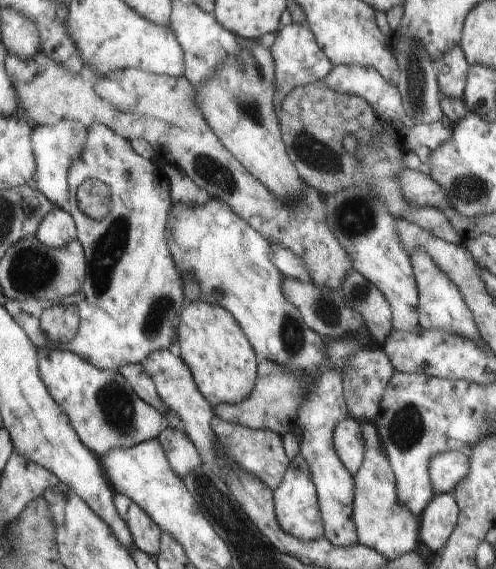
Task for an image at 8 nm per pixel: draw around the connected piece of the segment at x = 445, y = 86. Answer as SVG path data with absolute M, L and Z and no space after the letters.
M460 46L450 50L446 56L436 60L438 66L438 84L444 98L460 100L466 90L468 74L470 74L470 62L466 60Z

